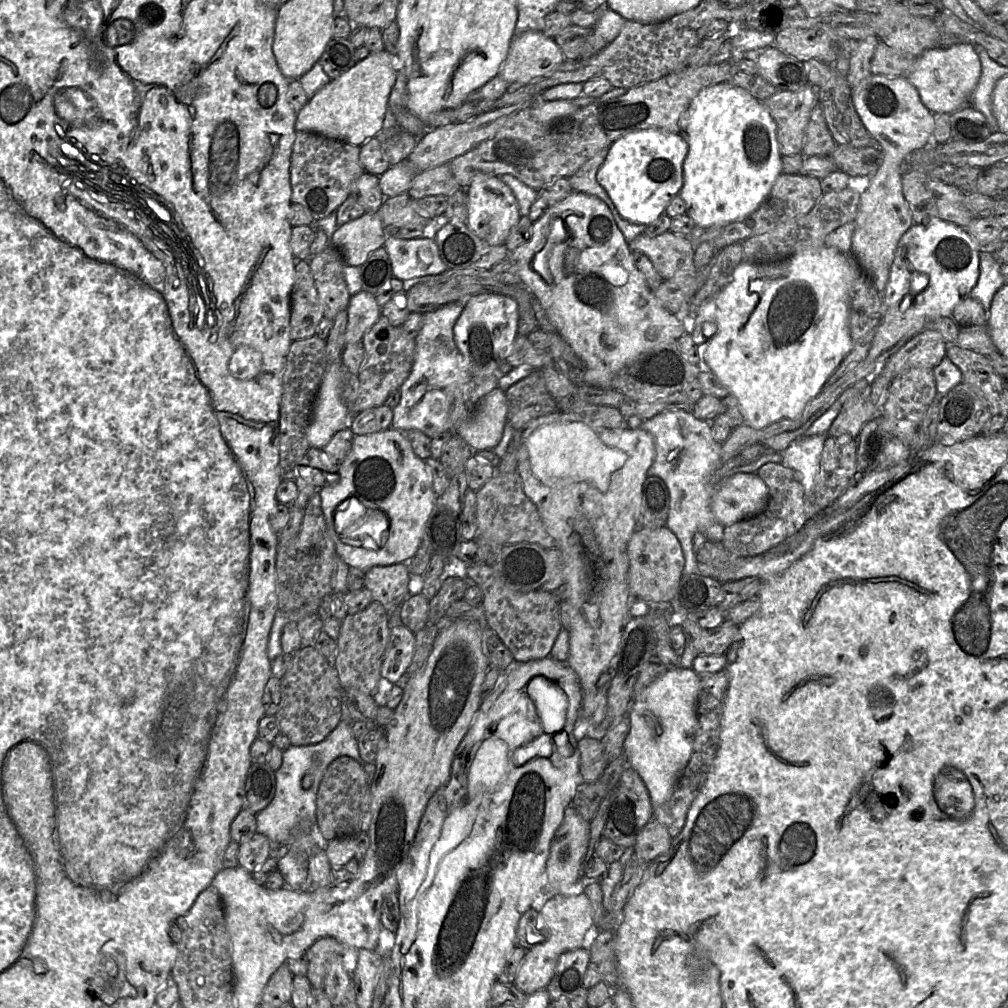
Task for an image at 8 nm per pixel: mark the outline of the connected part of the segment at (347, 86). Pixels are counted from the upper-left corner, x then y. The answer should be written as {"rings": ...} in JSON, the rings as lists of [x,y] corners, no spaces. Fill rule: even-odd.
{"rings":[[[386,50],[370,53],[342,76],[331,80],[297,113],[296,131],[314,132],[355,146],[363,145],[385,127],[388,100],[399,65]]]}

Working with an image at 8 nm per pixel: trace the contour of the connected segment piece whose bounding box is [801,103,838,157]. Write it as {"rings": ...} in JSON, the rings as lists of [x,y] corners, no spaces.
{"rings":[[[818,103],[812,110],[805,130],[805,140],[801,154],[804,157],[830,155],[838,144],[833,139]]]}

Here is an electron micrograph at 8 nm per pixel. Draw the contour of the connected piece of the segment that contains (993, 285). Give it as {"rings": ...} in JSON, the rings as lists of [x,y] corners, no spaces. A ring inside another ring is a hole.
{"rings":[[[981,252],[980,253],[980,275],[975,285],[975,288],[971,291],[969,296],[974,298],[975,300],[979,301],[986,314],[987,314],[987,321],[988,321],[988,314],[990,312],[991,304],[995,294],[998,290],[1005,284],[1004,279],[1001,274],[1000,270],[1000,262],[996,259],[994,254]]]}

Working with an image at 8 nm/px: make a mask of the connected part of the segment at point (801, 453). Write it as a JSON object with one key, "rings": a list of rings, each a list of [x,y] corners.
{"rings":[[[827,434],[802,436],[794,440],[782,453],[770,452],[733,469],[734,473],[756,473],[769,462],[783,463],[794,470],[806,494],[812,494],[815,478],[820,471],[821,455]]]}

